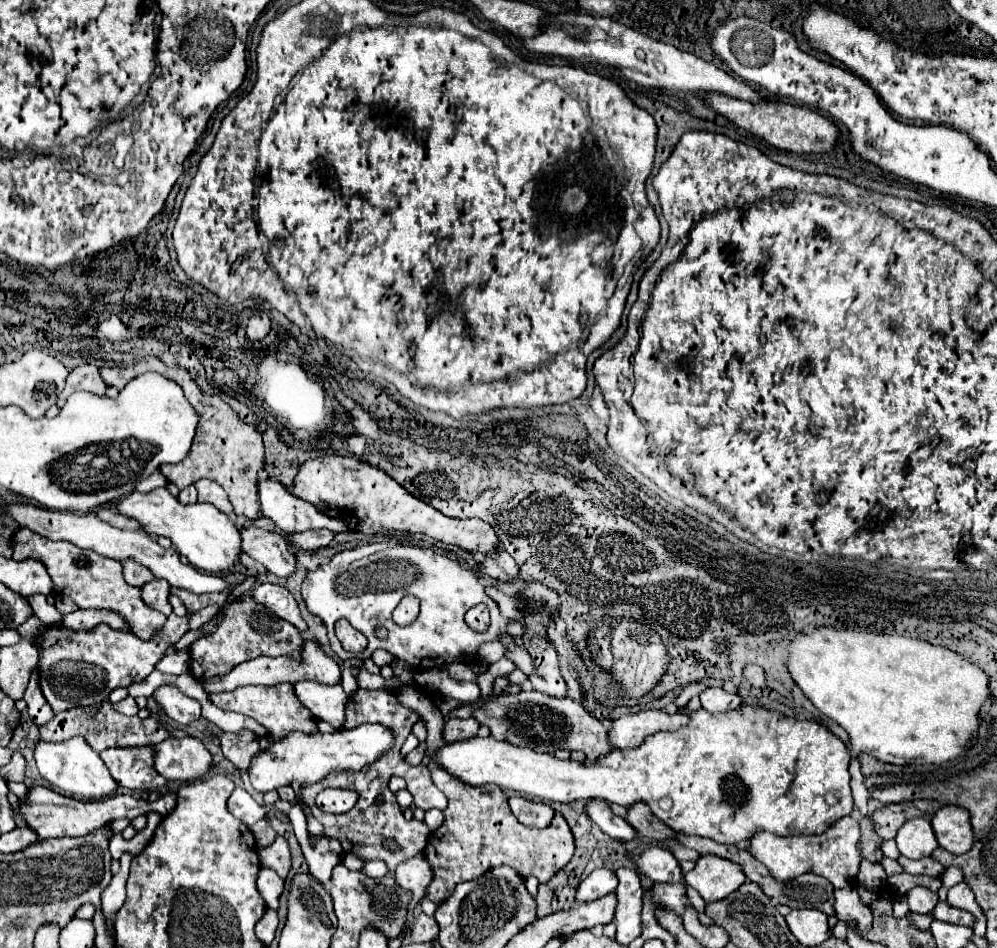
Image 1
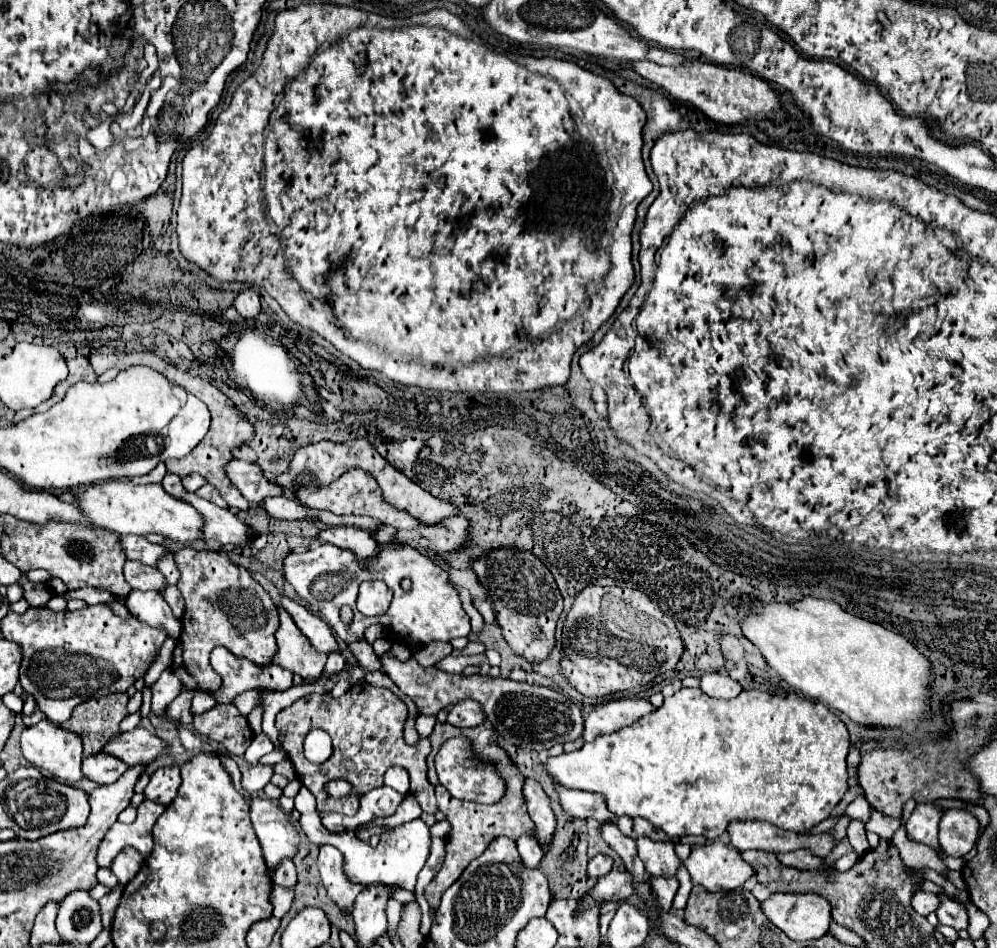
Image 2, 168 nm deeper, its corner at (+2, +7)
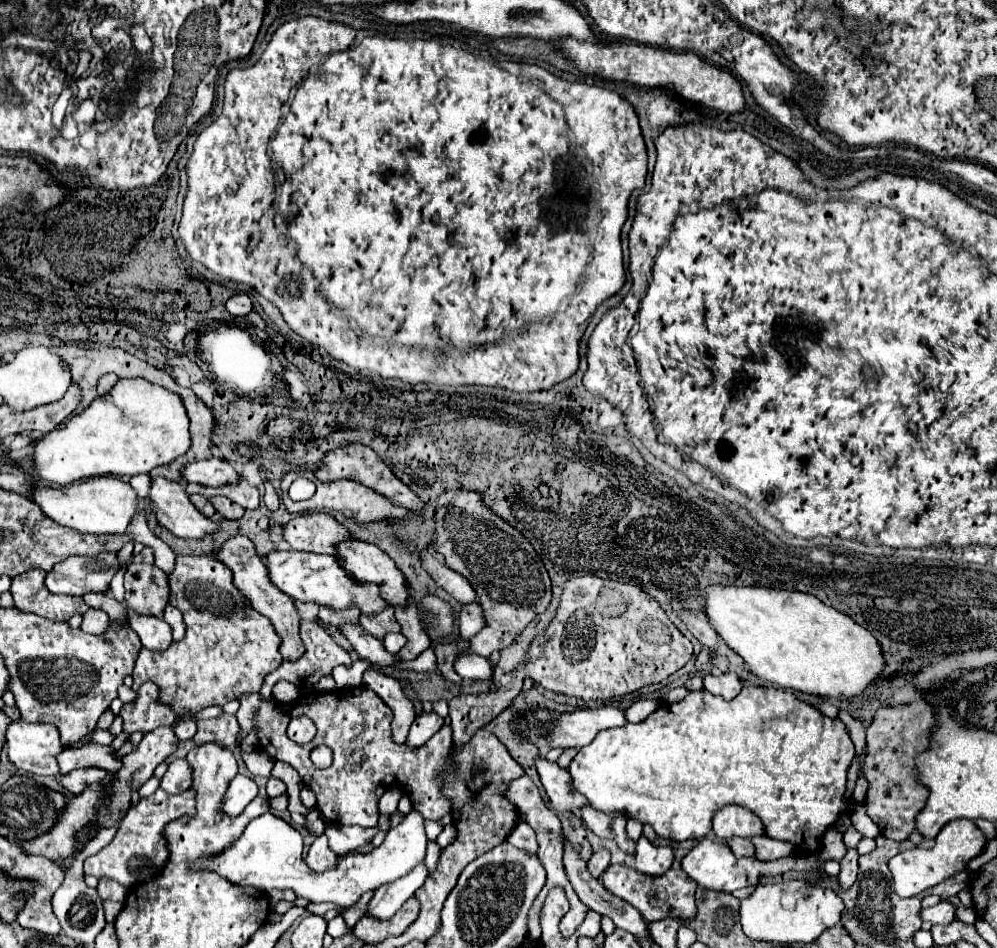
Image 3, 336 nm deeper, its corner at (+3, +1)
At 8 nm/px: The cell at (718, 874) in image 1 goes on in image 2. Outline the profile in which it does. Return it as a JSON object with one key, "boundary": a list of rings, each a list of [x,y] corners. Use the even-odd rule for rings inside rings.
{"boundary":[[[723,841],[693,847],[683,865],[691,879],[711,893],[737,889],[755,875],[755,869],[741,859],[741,853]]]}

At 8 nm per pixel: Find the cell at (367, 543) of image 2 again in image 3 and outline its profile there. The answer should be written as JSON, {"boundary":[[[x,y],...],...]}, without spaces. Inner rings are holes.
{"boundary":[[[346,539],[336,545],[340,567],[356,581],[372,581],[382,587],[382,597],[390,605],[404,605],[408,599],[404,575],[378,545]]]}

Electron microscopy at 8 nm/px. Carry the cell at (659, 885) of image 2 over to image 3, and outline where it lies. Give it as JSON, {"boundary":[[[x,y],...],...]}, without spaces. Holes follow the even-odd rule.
{"boundary":[[[610,865],[604,871],[604,875],[600,877],[600,881],[610,893],[614,893],[616,897],[624,899],[626,903],[630,903],[632,907],[642,911],[646,921],[658,921],[658,919],[664,919],[664,917],[676,917],[676,919],[684,921],[684,919],[694,917],[696,883],[682,871],[670,869],[666,875],[650,877],[650,875],[644,875],[644,873],[640,873],[632,867],[626,867],[626,865]]]}

